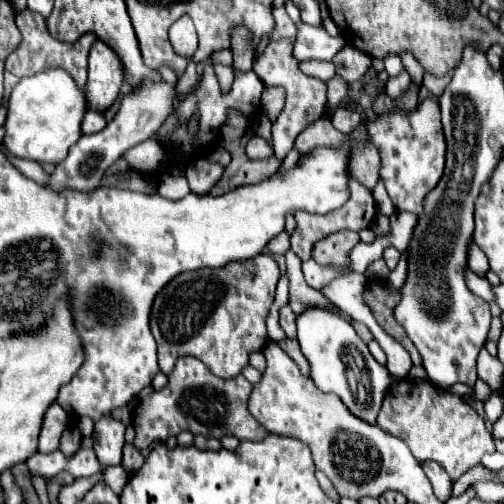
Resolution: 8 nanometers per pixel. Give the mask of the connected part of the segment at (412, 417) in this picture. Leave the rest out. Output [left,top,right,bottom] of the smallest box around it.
[377,377,495,481]

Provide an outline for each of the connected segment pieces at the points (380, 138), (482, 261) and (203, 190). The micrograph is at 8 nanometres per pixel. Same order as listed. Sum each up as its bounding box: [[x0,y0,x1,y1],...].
[[365,99,445,215],[467,241,489,275],[185,159,223,195]]

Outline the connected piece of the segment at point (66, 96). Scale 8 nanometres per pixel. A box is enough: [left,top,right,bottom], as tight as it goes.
[3,69,87,165]

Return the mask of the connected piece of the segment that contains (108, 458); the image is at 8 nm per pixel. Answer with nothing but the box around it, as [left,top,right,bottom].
[93,415,125,467]

